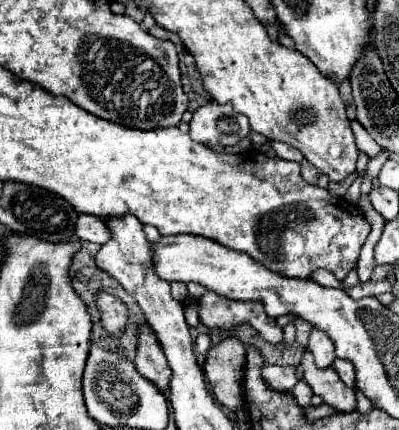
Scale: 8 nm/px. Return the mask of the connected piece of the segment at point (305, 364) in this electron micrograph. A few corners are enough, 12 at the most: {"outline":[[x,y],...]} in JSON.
{"outline":[[308,348],[298,368],[312,392],[340,412],[356,410],[354,388],[318,368]]}

